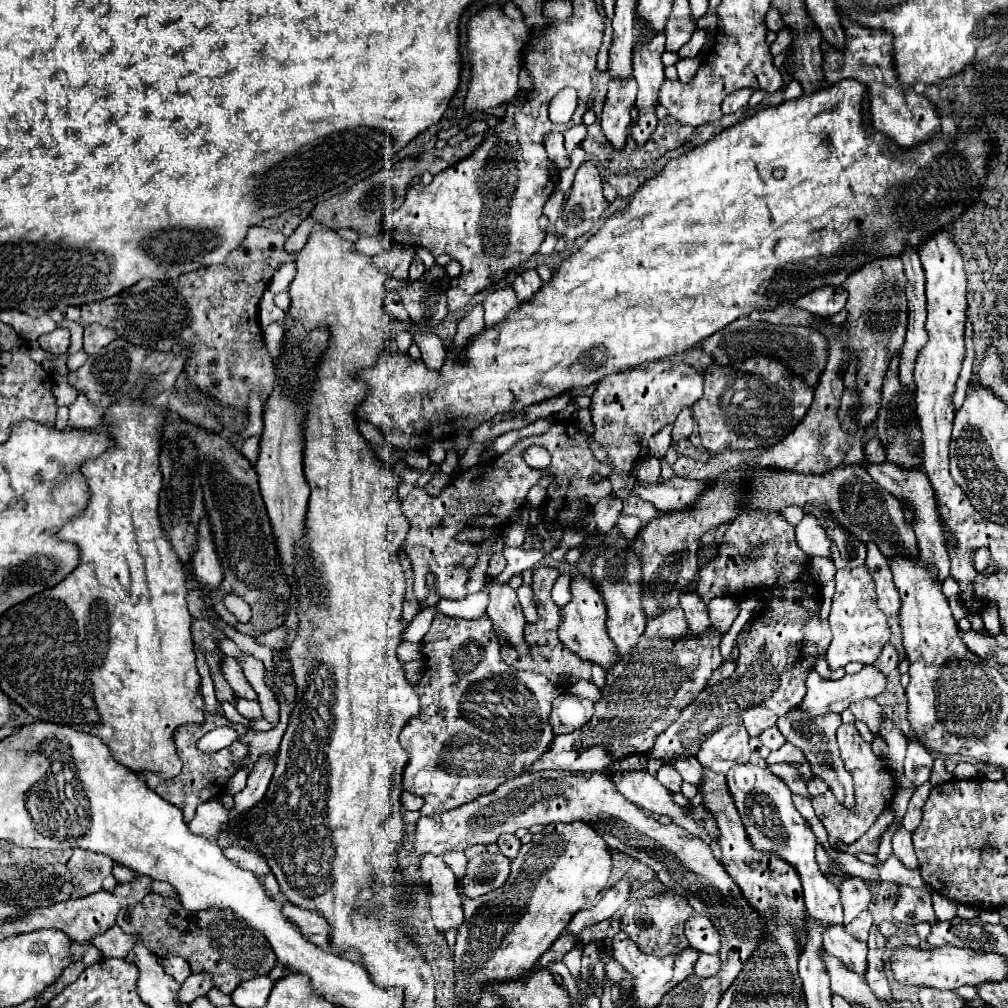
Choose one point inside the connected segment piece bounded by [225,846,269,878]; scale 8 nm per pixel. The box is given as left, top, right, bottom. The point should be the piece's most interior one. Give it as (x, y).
(252, 861)

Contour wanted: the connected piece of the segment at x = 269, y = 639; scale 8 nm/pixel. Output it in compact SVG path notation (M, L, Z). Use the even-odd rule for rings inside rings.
M281 626L281 628L275 628L275 630L271 630L271 632L265 632L265 634L257 636L257 642L269 646L271 650L281 650L281 648L285 648L285 646L289 644L287 636L289 636L289 634L287 634L287 628Z

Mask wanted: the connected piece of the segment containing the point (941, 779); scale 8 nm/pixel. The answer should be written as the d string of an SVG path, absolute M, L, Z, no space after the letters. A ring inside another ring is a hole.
M935 759L933 768L931 771L930 783L935 787L939 784L944 784L945 782L953 779L953 774L950 774L945 769L945 763L942 759Z

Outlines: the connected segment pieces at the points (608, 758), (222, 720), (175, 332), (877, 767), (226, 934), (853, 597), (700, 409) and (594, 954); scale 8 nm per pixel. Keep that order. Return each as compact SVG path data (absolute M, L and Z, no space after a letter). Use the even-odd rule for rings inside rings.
M709 630L709 634L695 638L687 636L683 640L663 640L663 638L639 638L639 644L625 656L619 656L617 666L607 674L607 684L601 690L603 698L601 702L595 704L595 714L593 720L589 722L591 728L581 728L571 734L555 736L553 746L549 746L543 756L529 766L529 772L539 772L539 770L569 770L569 772L587 772L587 770L603 770L607 768L613 760L623 758L633 752L647 752L655 738L667 730L671 722L677 720L681 710L689 706L697 694L707 686L707 680L711 678L713 670L721 666L723 658L719 652L719 642L721 634L717 630Z
M205 712L205 722L203 724L183 724L175 730L173 734L173 742L177 746L177 752L179 752L179 758L183 762L183 770L179 776L171 778L171 780L165 780L161 778L157 772L139 772L141 780L151 788L155 790L163 800L175 804L177 808L183 810L183 816L185 816L185 822L191 822L193 816L195 816L195 810L201 802L207 802L207 800L213 800L226 790L228 781L233 774L235 774L235 768L245 760L249 748L247 744L243 744L241 740L233 742L231 746L215 752L215 754L205 754L197 748L197 740L207 734L209 730L217 728L217 726L231 726L237 730L239 736L245 736L247 728L241 726L241 724L231 724L223 714L211 714L211 712Z
M253 226L249 228L247 240L243 240L241 248L233 250L225 264L219 266L205 266L201 270L183 274L177 284L175 282L157 282L157 280L141 280L135 286L127 288L125 292L93 302L93 304L83 304L83 306L69 306L65 310L67 320L75 320L81 326L87 324L103 324L111 326L117 330L119 338L129 340L131 344L141 344L149 346L155 350L165 350L165 352L179 352L181 348L191 346L193 354L189 356L185 368L189 374L189 380L201 388L203 392L211 394L225 406L237 406L243 408L247 406L247 396L251 390L261 392L261 400L265 402L273 390L275 384L275 368L269 358L269 352L265 350L263 344L263 332L259 326L259 300L271 282L273 274L281 268L285 262L295 262L297 256L285 250L287 238L281 232L263 228L263 226Z
M841 724L839 726L837 742L839 742L839 750L841 750L841 758L845 762L845 768L853 774L855 810L847 810L843 804L839 804L831 790L813 798L815 814L819 816L823 826L827 828L827 834L829 834L829 840L833 846L835 846L835 840L839 840L839 838L843 842L855 842L859 836L863 836L873 826L873 822L879 818L879 814L891 804L893 794L895 794L895 778L889 772L885 760L873 754L871 744L861 738L861 734L857 732L857 728L853 724Z
M149 892L141 902L121 908L117 922L123 932L135 932L159 958L181 956L189 962L193 974L209 972L213 986L223 994L231 994L245 980L267 976L275 966L275 954L267 940L235 920L231 910L189 912L175 898Z
M867 566L837 570L837 588L831 604L829 624L833 630L833 642L827 648L827 662L831 668L841 668L847 662L871 665L879 657L881 648L887 644L891 632L885 614L877 608L875 582Z
M753 356L737 366L717 366L717 362L713 362L703 372L703 378L705 378L705 394L691 406L691 412L699 426L703 446L711 454L719 454L725 448L753 450L777 444L781 438L785 438L785 434L795 430L795 426L801 422L801 418L805 416L805 412L813 402L813 388L805 386L805 382L797 378L797 374L789 374L787 366L769 356Z
M589 942L583 948L583 960L581 960L581 980L591 984L595 980L603 980L605 970L601 966L601 950L597 950L597 942Z

